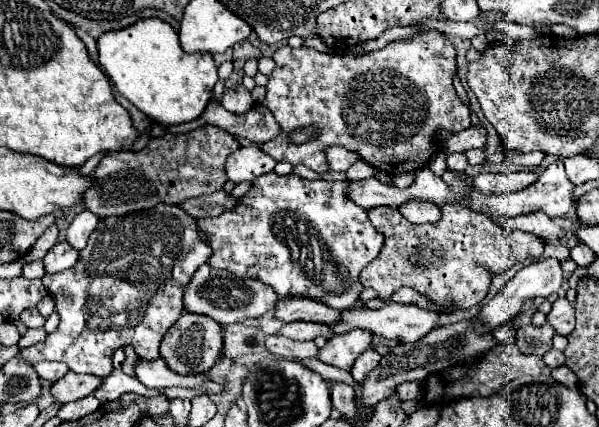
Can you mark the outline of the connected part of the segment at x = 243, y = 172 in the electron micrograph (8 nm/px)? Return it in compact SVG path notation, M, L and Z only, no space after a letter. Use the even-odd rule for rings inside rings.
M252 145L252 147L240 147L238 151L234 151L226 161L226 171L230 181L242 183L242 181L254 181L260 175L270 173L274 165L276 161L268 157L268 153Z

